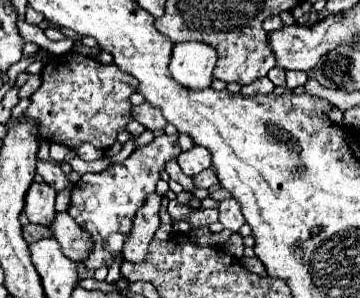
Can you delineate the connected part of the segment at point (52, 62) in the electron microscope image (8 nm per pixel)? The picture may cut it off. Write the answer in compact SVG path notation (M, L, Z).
M69 51L49 59L41 79L43 83L31 95L31 105L25 115L39 119L39 133L49 143L61 143L71 149L81 143L91 143L97 149L109 149L117 133L125 131L125 125L131 121L129 97L137 91L139 81L113 63L103 65L93 57Z

